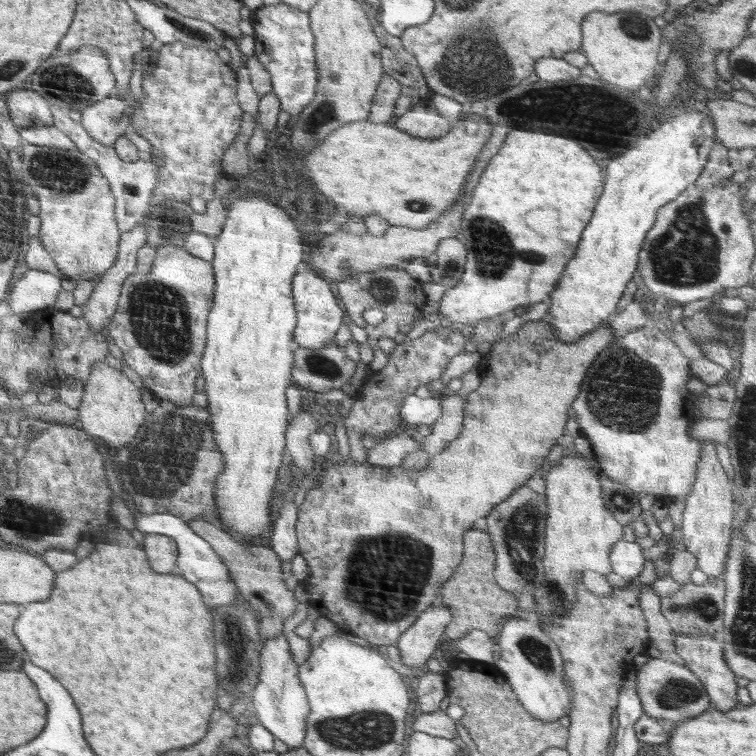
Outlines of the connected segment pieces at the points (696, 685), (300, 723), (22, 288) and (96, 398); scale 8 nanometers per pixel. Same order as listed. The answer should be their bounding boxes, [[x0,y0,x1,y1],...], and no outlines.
[[635,657,711,724],[251,634,311,750],[9,269,62,314],[78,360,147,449]]

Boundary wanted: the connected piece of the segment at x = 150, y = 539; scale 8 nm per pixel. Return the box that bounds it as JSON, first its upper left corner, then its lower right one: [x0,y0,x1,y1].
[142,534,178,574]

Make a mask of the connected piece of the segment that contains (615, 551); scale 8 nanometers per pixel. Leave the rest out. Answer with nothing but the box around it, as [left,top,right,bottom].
[610,540,646,579]

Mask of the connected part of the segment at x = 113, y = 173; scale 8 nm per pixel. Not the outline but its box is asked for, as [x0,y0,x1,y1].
[52,104,158,234]

